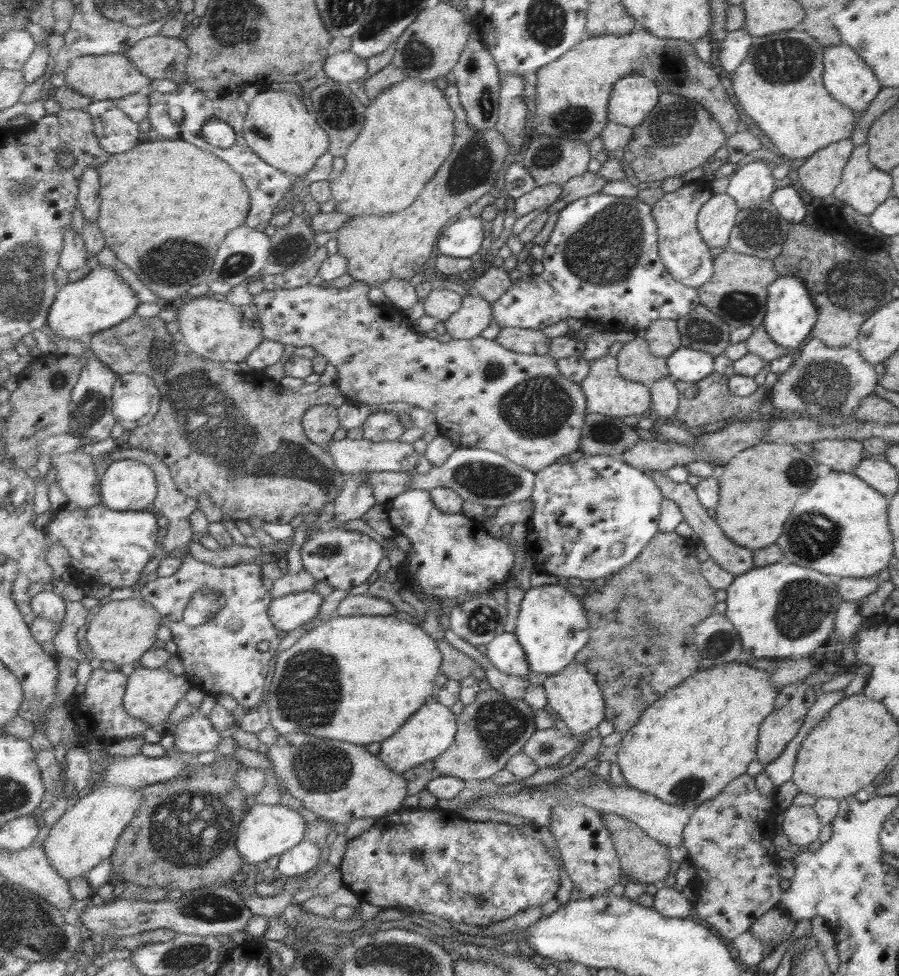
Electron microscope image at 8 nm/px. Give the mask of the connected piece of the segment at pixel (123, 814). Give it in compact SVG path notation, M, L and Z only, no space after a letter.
M104 785L77 799L55 824L43 846L53 865L68 881L85 877L99 864L115 855L120 837L136 818L143 803L140 788Z

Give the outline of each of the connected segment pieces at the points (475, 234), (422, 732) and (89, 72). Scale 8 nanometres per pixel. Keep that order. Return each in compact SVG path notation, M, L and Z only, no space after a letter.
M463 215L460 220L444 230L437 244L438 252L440 254L456 255L458 258L472 258L489 242L486 237L486 228L484 228L486 224L487 220L484 220L483 216L476 218L476 216Z
M432 698L415 715L412 715L412 718L407 720L394 736L382 743L382 752L379 756L389 768L398 773L405 773L445 754L456 742L458 731L457 714L437 698Z
M125 54L112 55L82 55L73 58L70 67L65 71L66 84L70 88L96 101L119 99L140 92L149 92L153 78L144 74L132 59Z

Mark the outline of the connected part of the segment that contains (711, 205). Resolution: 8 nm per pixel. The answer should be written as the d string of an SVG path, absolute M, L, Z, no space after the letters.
M716 194L699 212L699 233L710 248L727 248L730 234L740 214L739 206L729 194Z

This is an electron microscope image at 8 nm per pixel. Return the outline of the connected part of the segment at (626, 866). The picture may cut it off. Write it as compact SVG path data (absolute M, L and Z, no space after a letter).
M606 813L603 817L607 827L613 834L624 872L630 879L654 884L670 876L670 872L672 872L672 858L670 858L668 845L652 838L639 824L632 822L626 816Z

